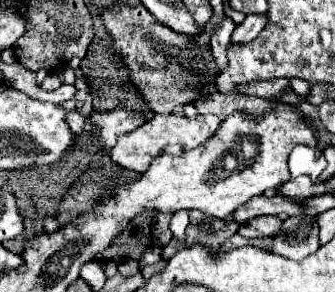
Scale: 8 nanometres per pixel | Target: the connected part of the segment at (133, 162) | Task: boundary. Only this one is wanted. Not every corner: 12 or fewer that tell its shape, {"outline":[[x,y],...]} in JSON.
{"outline":[[155,114],[121,136],[113,162],[145,172],[165,146],[197,148],[221,126],[205,114]]}

